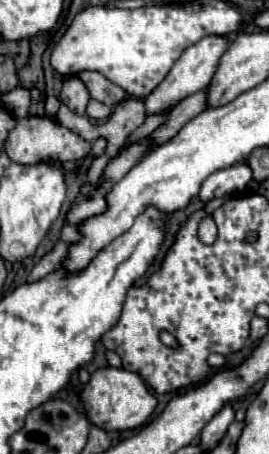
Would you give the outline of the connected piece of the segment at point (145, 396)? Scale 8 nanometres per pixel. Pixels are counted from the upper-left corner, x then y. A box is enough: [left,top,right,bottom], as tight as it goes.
[83,367,157,431]

